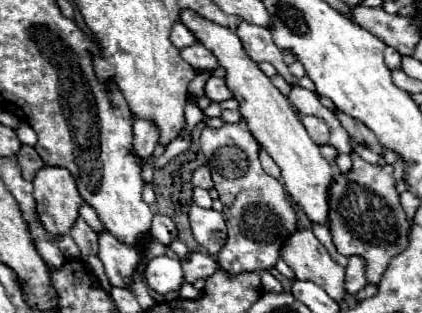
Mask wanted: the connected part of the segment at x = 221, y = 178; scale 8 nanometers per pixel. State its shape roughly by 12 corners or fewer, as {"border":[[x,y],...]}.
{"border":[[243,118],[205,126],[229,274],[273,268],[297,230]]}

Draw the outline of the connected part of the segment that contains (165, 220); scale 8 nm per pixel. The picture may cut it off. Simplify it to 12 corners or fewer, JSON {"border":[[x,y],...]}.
{"border":[[155,214],[151,238],[169,246],[177,226],[169,216]]}

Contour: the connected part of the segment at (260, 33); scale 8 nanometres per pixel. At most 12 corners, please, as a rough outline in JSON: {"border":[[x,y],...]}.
{"border":[[241,22],[235,34],[251,60],[271,62],[289,82],[283,54],[267,28]]}

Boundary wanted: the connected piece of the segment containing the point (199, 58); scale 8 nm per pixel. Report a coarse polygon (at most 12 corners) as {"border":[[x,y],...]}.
{"border":[[203,44],[183,48],[181,56],[197,70],[215,70],[217,58]]}

